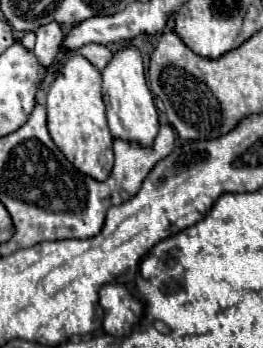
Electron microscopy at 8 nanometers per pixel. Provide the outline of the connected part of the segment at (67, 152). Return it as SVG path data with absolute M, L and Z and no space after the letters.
M81 55L69 57L65 67L61 69L59 77L47 91L47 125L53 143L59 147L59 151L73 163L75 169L79 169L83 175L93 177L97 181L105 181L111 175L113 169L113 135L107 127L105 119L105 105L101 99L101 73L85 61Z

